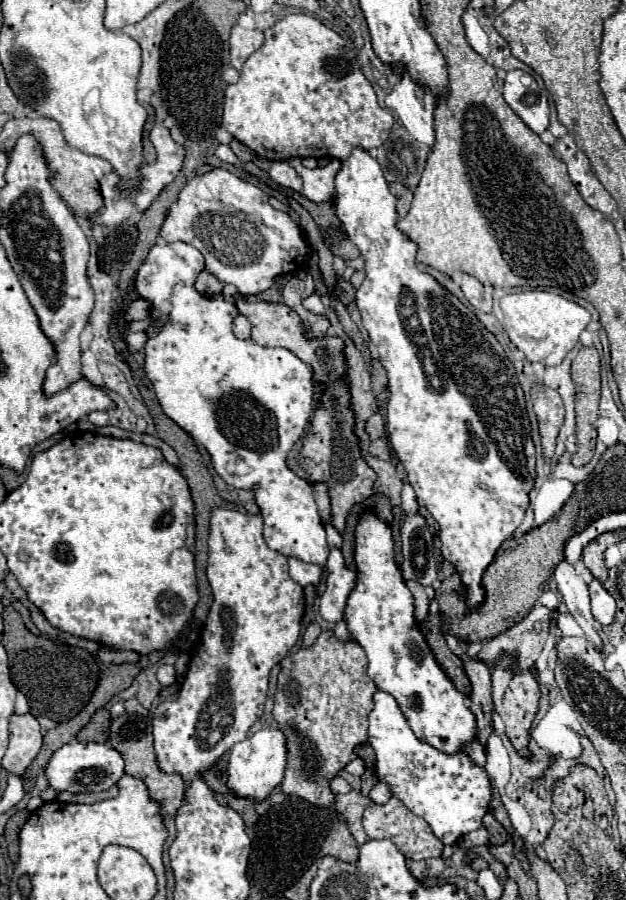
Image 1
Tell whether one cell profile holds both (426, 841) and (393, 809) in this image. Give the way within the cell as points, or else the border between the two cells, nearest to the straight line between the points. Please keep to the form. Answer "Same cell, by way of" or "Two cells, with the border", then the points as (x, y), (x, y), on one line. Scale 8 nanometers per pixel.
Same cell, by way of (414, 848)

